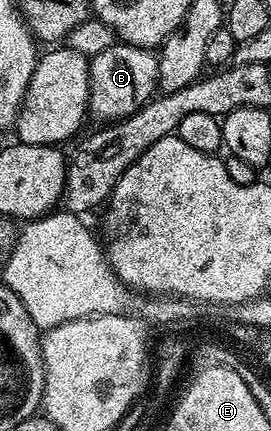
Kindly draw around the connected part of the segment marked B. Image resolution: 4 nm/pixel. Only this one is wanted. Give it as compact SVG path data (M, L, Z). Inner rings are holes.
M113 43L98 55L90 58L90 76L92 79L92 98L88 101L88 112L100 123L123 121L136 112L141 105L148 104L158 89L160 76L159 56L153 50L137 45Z

